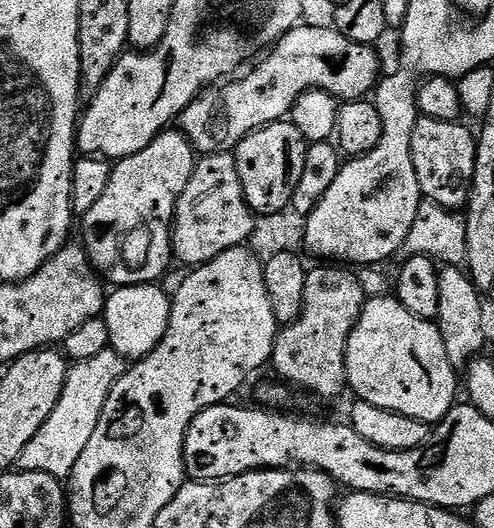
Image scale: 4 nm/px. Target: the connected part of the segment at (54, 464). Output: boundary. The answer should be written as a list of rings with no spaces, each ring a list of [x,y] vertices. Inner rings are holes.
[[[111,349],[98,353],[98,357],[90,357],[90,361],[73,362],[68,369],[62,397],[58,397],[58,405],[54,405],[54,413],[50,413],[46,425],[30,437],[30,445],[22,449],[19,470],[37,471],[61,481],[67,480],[74,465],[78,465],[78,457],[82,457],[82,449],[86,449],[94,429],[98,429],[98,417],[102,417],[102,409],[125,370],[126,360]]]

